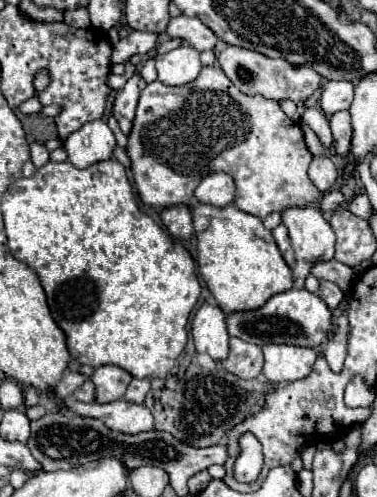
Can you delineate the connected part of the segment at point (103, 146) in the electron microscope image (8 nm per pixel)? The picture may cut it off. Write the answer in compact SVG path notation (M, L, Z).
M105 120L87 122L63 142L69 162L77 168L87 168L101 160L109 160L115 148L115 136Z

